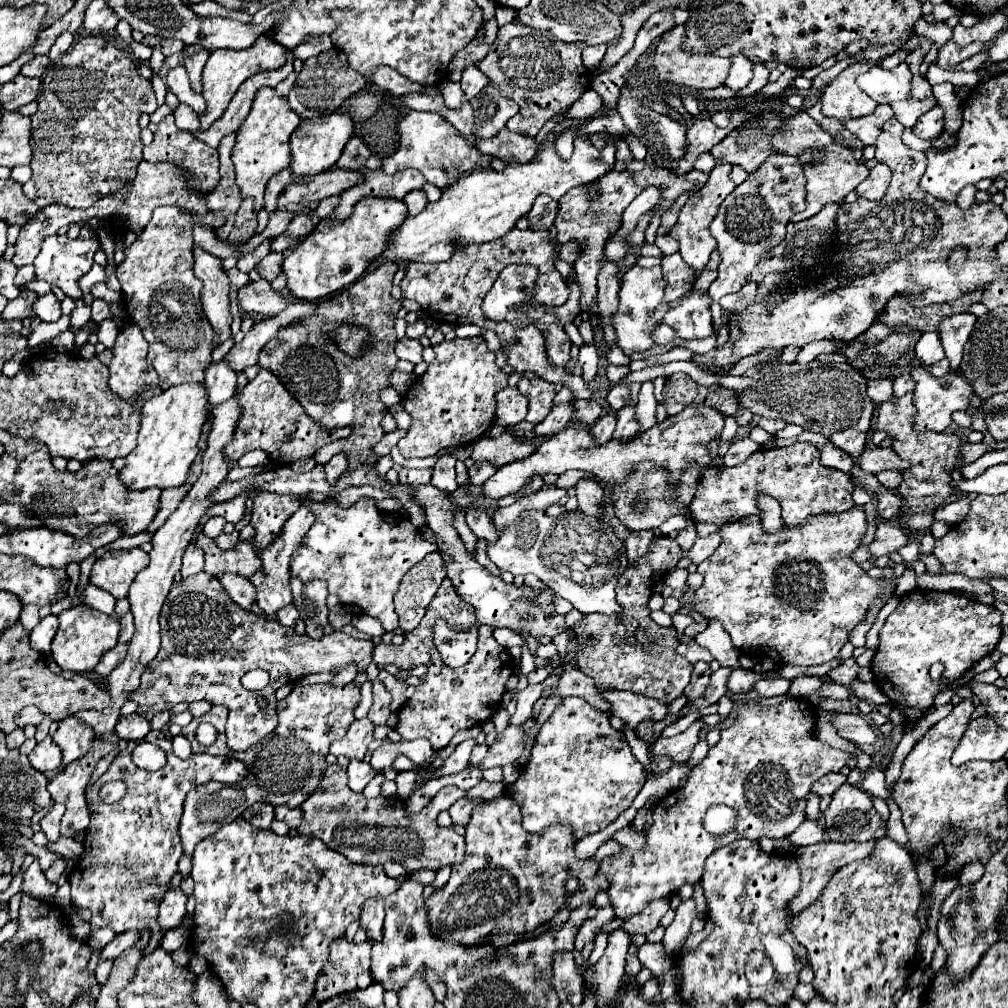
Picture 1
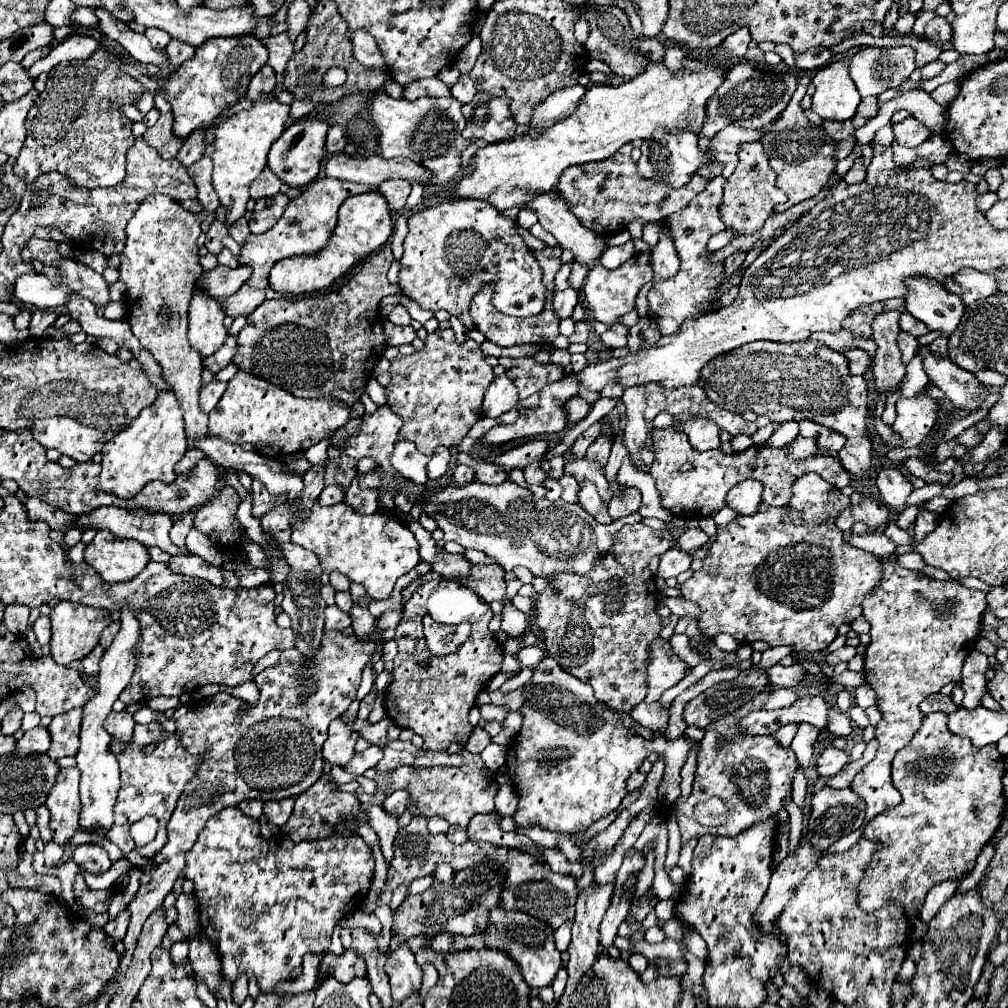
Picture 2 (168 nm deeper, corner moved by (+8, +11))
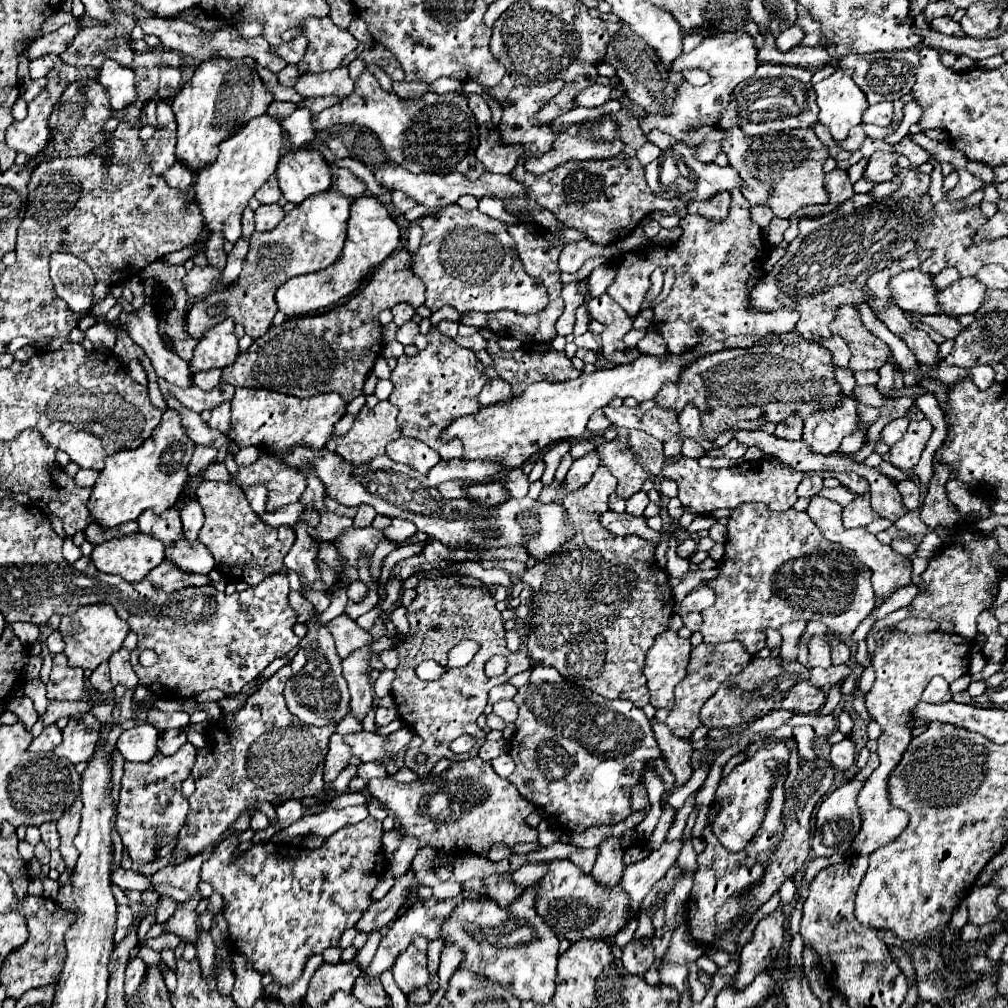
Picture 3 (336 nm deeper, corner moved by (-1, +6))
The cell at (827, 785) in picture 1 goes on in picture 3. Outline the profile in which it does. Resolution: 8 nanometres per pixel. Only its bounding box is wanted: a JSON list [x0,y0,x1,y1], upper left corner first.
[831,738,855,772]

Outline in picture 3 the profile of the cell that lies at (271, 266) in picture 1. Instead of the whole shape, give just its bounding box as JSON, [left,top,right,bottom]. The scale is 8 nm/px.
[187,190,351,340]

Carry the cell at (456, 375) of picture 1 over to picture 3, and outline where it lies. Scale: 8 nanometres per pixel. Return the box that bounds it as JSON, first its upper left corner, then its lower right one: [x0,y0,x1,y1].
[389,328,491,460]

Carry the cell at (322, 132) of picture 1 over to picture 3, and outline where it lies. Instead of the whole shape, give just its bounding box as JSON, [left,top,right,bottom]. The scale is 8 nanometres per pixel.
[277,148,331,204]

